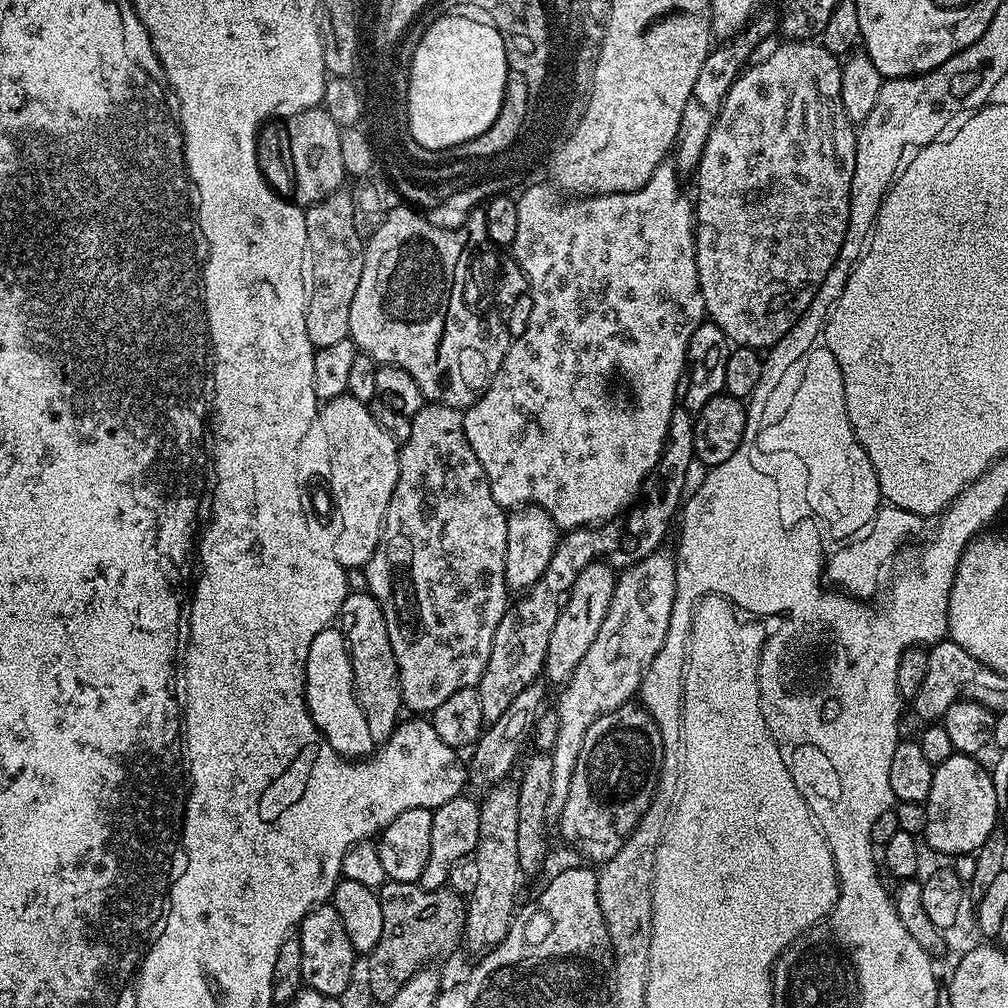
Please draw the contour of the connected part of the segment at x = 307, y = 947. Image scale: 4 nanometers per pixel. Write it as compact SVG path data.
M331 903L313 908L298 926L298 939L302 946L303 983L327 996L343 997L350 986L351 971L358 954L346 934L346 926L342 926L338 910Z

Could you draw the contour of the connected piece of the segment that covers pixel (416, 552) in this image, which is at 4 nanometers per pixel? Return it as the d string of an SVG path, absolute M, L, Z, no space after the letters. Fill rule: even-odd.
M425 403L418 414L411 417L410 438L399 445L400 473L394 486L394 494L390 498L390 506L384 515L384 529L380 532L380 541L366 566L368 573L368 591L382 606L382 614L386 618L386 630L390 634L390 646L394 650L394 658L400 675L400 698L405 709L412 714L431 714L450 694L458 694L463 688L476 688L482 674L486 670L486 662L490 662L494 630L498 630L498 622L502 622L504 613L509 611L510 593L506 582L506 526L508 516L505 509L494 502L494 494L490 494L490 482L482 470L482 462L470 450L470 442L466 442L464 429L464 412L445 404Z

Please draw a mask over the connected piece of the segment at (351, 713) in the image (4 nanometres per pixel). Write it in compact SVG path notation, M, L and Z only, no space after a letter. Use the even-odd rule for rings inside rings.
M337 627L324 628L311 642L307 655L307 682L305 684L308 711L320 729L323 739L334 746L337 753L351 760L369 757L376 748L370 735L365 715L356 698L353 678L352 658L348 654L348 644L344 633Z

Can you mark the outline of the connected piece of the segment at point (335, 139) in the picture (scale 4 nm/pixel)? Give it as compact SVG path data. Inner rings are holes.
M325 107L307 108L287 119L286 156L292 169L295 203L301 206L317 204L345 187L346 173L342 164L342 128Z

